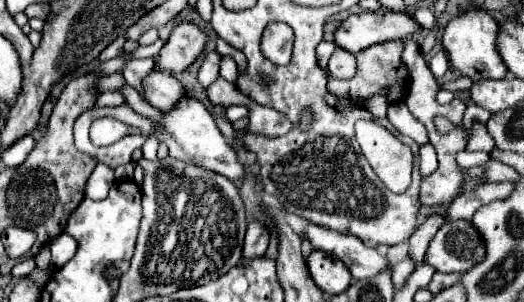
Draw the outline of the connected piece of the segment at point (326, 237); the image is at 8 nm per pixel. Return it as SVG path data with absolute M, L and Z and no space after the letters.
M309 224L301 232L301 238L309 240L315 250L323 250L339 258L351 270L355 280L375 276L387 266L385 256L381 256L375 248L365 246L357 236L351 234L341 234L325 226Z

